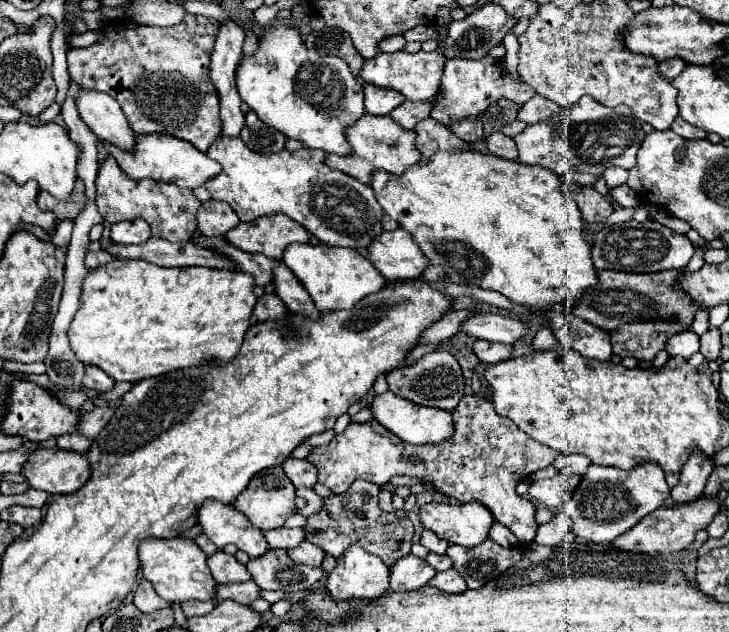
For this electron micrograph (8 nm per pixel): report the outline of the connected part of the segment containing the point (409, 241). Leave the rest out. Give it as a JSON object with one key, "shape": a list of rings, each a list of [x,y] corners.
{"shape":[[[382,231],[368,247],[370,263],[382,273],[386,281],[416,279],[430,265],[414,239],[404,231]]]}

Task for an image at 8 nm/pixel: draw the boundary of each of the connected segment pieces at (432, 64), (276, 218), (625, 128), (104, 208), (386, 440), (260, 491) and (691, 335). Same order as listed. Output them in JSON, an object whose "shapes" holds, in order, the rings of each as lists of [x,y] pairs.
{"shapes":[[[[442,25],[442,27],[436,27],[436,41],[438,41],[438,47],[430,53],[424,53],[424,51],[418,51],[414,55],[406,53],[406,51],[396,51],[396,53],[380,53],[378,57],[370,59],[364,63],[362,67],[362,73],[360,77],[366,81],[366,83],[372,83],[372,85],[378,85],[378,87],[388,87],[388,89],[396,89],[400,91],[406,99],[412,99],[412,101],[434,101],[442,87],[440,87],[440,77],[442,77],[442,71],[444,71],[444,63],[446,63],[446,57],[442,53],[442,47],[440,43],[448,37],[448,25]]],[[[284,213],[260,217],[252,223],[240,223],[226,233],[226,239],[248,253],[262,253],[266,257],[282,259],[282,251],[290,243],[306,243],[310,233]]],[[[584,95],[576,105],[560,109],[560,115],[554,117],[554,121],[528,125],[514,137],[514,143],[518,147],[520,163],[542,165],[556,175],[578,171],[596,177],[612,165],[632,169],[636,165],[636,151],[640,149],[644,135],[642,121],[638,121],[630,107],[606,107],[590,95]]],[[[106,157],[98,169],[96,177],[96,205],[104,221],[118,223],[126,219],[144,219],[150,229],[152,237],[166,239],[170,243],[190,241],[196,233],[196,211],[202,205],[190,189],[182,189],[172,183],[156,183],[150,179],[134,181],[122,173],[114,157]]],[[[464,395],[452,411],[452,421],[454,435],[448,441],[428,445],[404,443],[376,421],[364,425],[350,423],[346,431],[336,435],[328,445],[316,447],[308,461],[318,469],[320,483],[332,493],[344,493],[356,479],[384,485],[394,475],[416,477],[442,495],[458,501],[480,501],[494,513],[498,523],[518,537],[520,545],[532,543],[538,529],[534,519],[536,507],[532,501],[518,495],[516,485],[534,471],[552,465],[558,453],[530,441],[530,437],[526,437],[512,421],[498,417],[492,401],[482,395]]],[[[274,467],[258,473],[258,477],[252,477],[250,485],[246,487],[246,493],[242,493],[242,497],[238,497],[232,505],[236,511],[244,513],[254,527],[268,531],[284,525],[284,521],[290,517],[290,511],[296,509],[294,499],[296,499],[296,489],[292,481],[282,473],[282,467]]],[[[694,331],[678,333],[678,335],[670,337],[670,341],[666,343],[666,349],[670,355],[680,355],[680,357],[688,359],[692,353],[696,353],[700,349],[700,337]]]]}

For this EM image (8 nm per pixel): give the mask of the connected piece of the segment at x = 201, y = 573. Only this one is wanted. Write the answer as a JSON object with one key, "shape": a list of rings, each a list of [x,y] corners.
{"shape":[[[148,537],[140,543],[138,549],[140,569],[146,581],[150,581],[156,589],[156,593],[166,601],[208,601],[214,595],[216,581],[210,577],[210,571],[206,569],[206,555],[204,551],[186,537],[172,537],[172,539],[158,539]]]}

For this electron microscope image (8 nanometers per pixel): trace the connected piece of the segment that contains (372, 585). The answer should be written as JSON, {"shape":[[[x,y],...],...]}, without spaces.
{"shape":[[[350,545],[342,557],[338,557],[336,567],[326,575],[326,587],[330,595],[336,601],[342,599],[376,599],[386,593],[388,589],[388,579],[390,579],[390,569],[384,565],[382,559],[372,557],[368,551],[364,551],[358,545]]]}

